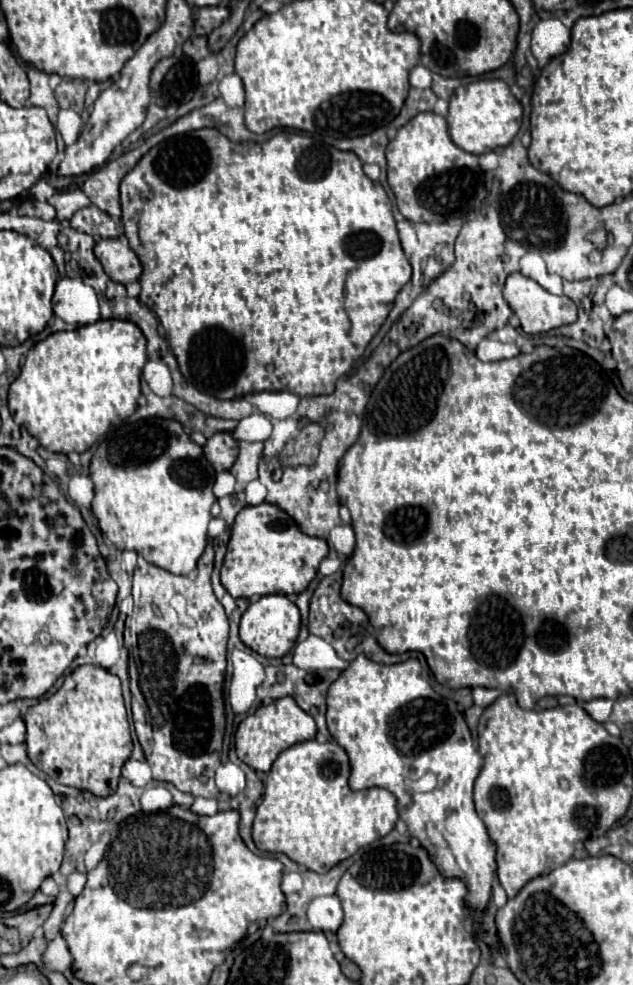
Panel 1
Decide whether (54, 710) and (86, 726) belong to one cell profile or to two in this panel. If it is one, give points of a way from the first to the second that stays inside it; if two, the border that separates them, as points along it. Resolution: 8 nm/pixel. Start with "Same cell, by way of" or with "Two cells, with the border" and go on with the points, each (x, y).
Same cell, by way of (54, 713)

